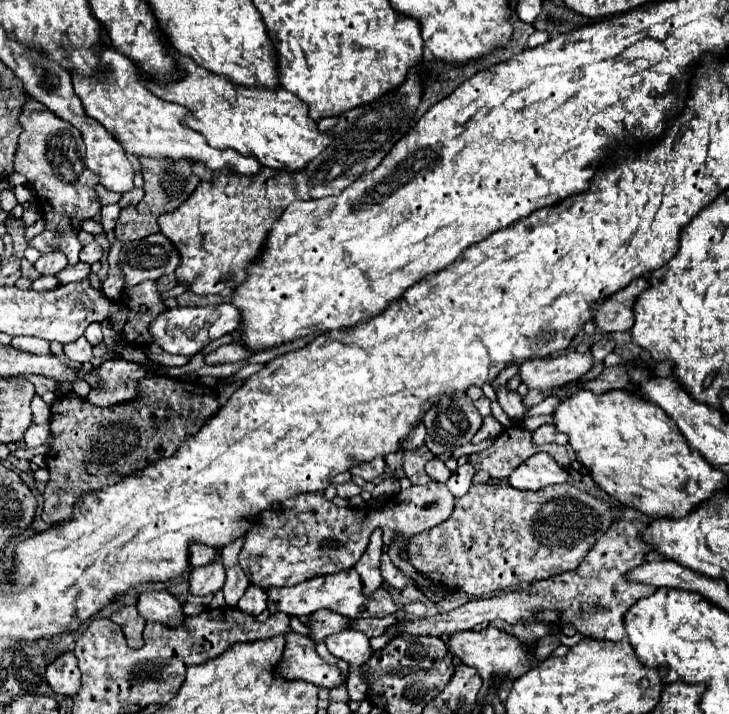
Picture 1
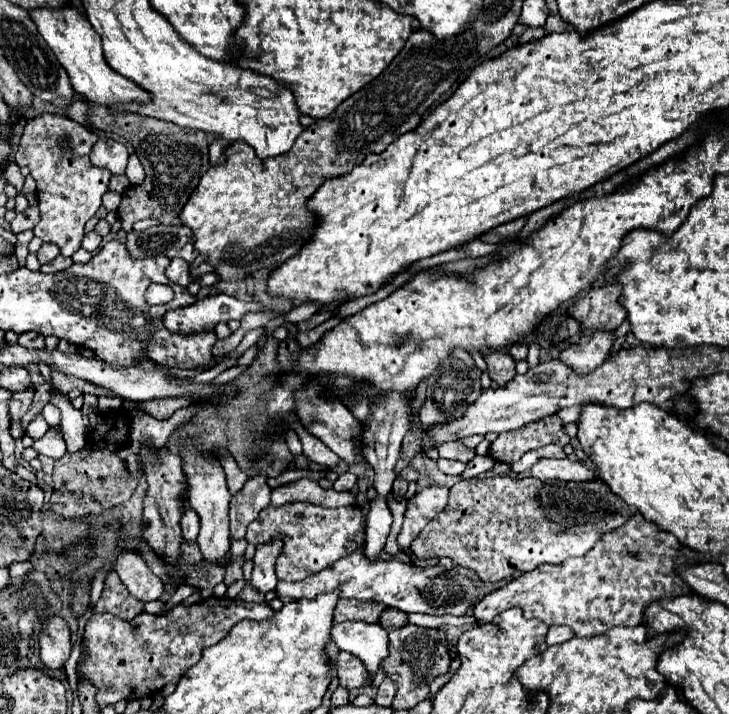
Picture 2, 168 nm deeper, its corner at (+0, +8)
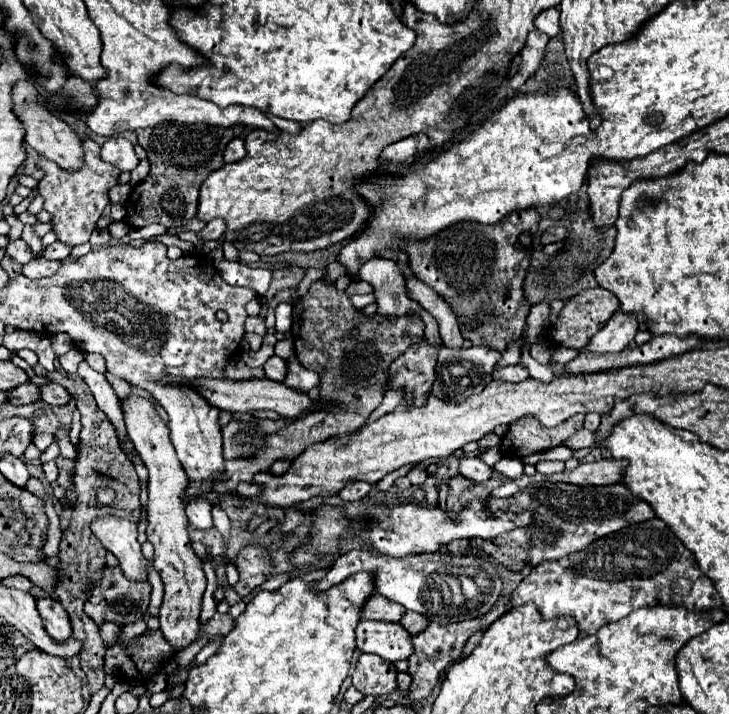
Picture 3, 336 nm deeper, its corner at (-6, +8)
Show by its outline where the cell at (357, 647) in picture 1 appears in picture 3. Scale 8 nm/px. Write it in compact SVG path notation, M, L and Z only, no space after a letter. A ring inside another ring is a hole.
M360 620L356 626L356 644L362 652L378 654L388 662L408 660L414 646L412 636L396 622Z

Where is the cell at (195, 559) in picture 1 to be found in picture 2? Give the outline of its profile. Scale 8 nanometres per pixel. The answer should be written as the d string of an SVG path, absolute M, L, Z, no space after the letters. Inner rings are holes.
M188 508L188 510L182 514L180 524L182 524L182 536L184 536L184 540L186 540L186 542L194 542L194 540L198 538L198 530L200 530L200 522L198 522L196 512Z

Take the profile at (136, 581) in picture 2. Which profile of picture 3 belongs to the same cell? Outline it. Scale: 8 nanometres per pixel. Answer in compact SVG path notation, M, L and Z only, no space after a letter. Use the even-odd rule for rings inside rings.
M102 516L90 522L90 530L102 546L118 558L126 578L146 580L146 560L140 552L140 542L136 540L134 522L116 516Z

